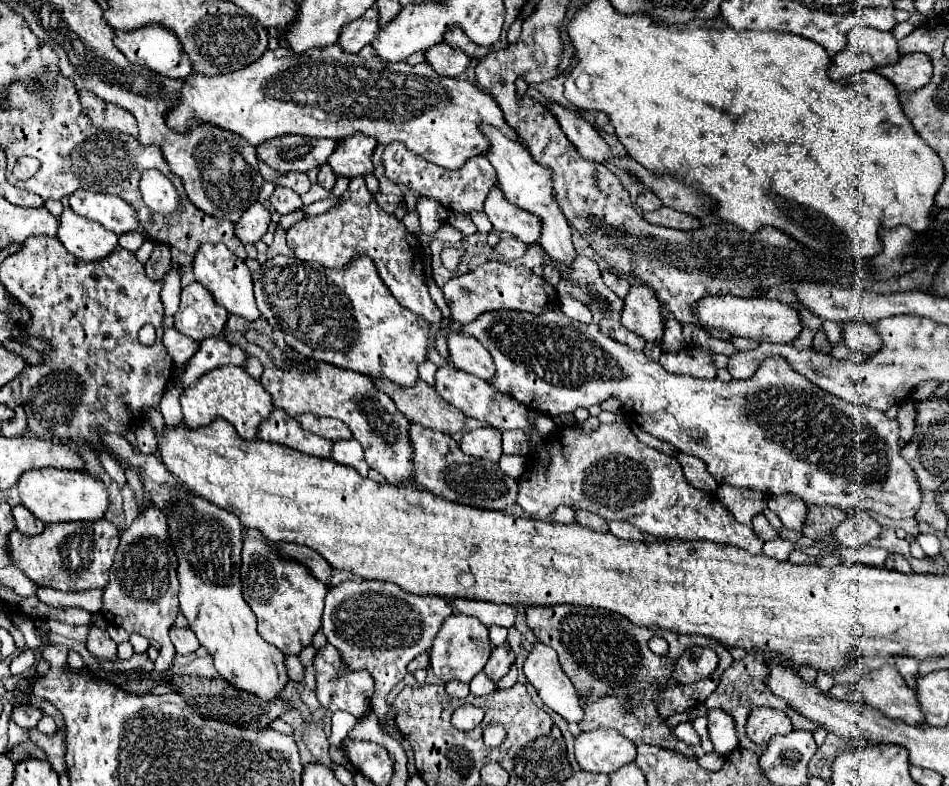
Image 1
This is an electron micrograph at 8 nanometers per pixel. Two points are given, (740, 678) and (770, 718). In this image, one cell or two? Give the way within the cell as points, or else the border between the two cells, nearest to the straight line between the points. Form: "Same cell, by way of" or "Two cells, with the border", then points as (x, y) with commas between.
Two cells, with the border (764, 749), (752, 743), (747, 738), (745, 732), (745, 726), (752, 709), (759, 706), (773, 706), (773, 708), (786, 712)

